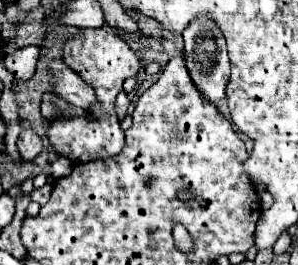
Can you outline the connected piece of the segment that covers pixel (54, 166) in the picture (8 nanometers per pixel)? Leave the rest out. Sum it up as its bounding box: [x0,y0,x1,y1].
[51,157,73,179]

